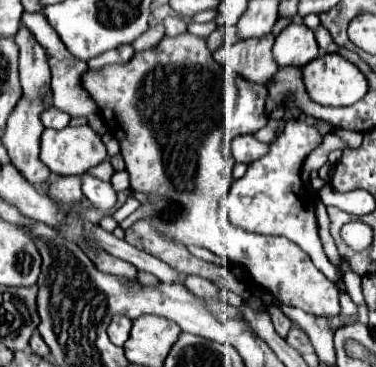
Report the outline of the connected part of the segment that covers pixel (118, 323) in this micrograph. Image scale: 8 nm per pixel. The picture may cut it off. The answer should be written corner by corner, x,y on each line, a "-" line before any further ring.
115,317
107,329
107,333
115,345
123,345
129,339
129,331
131,331
131,319
127,319
127,317

